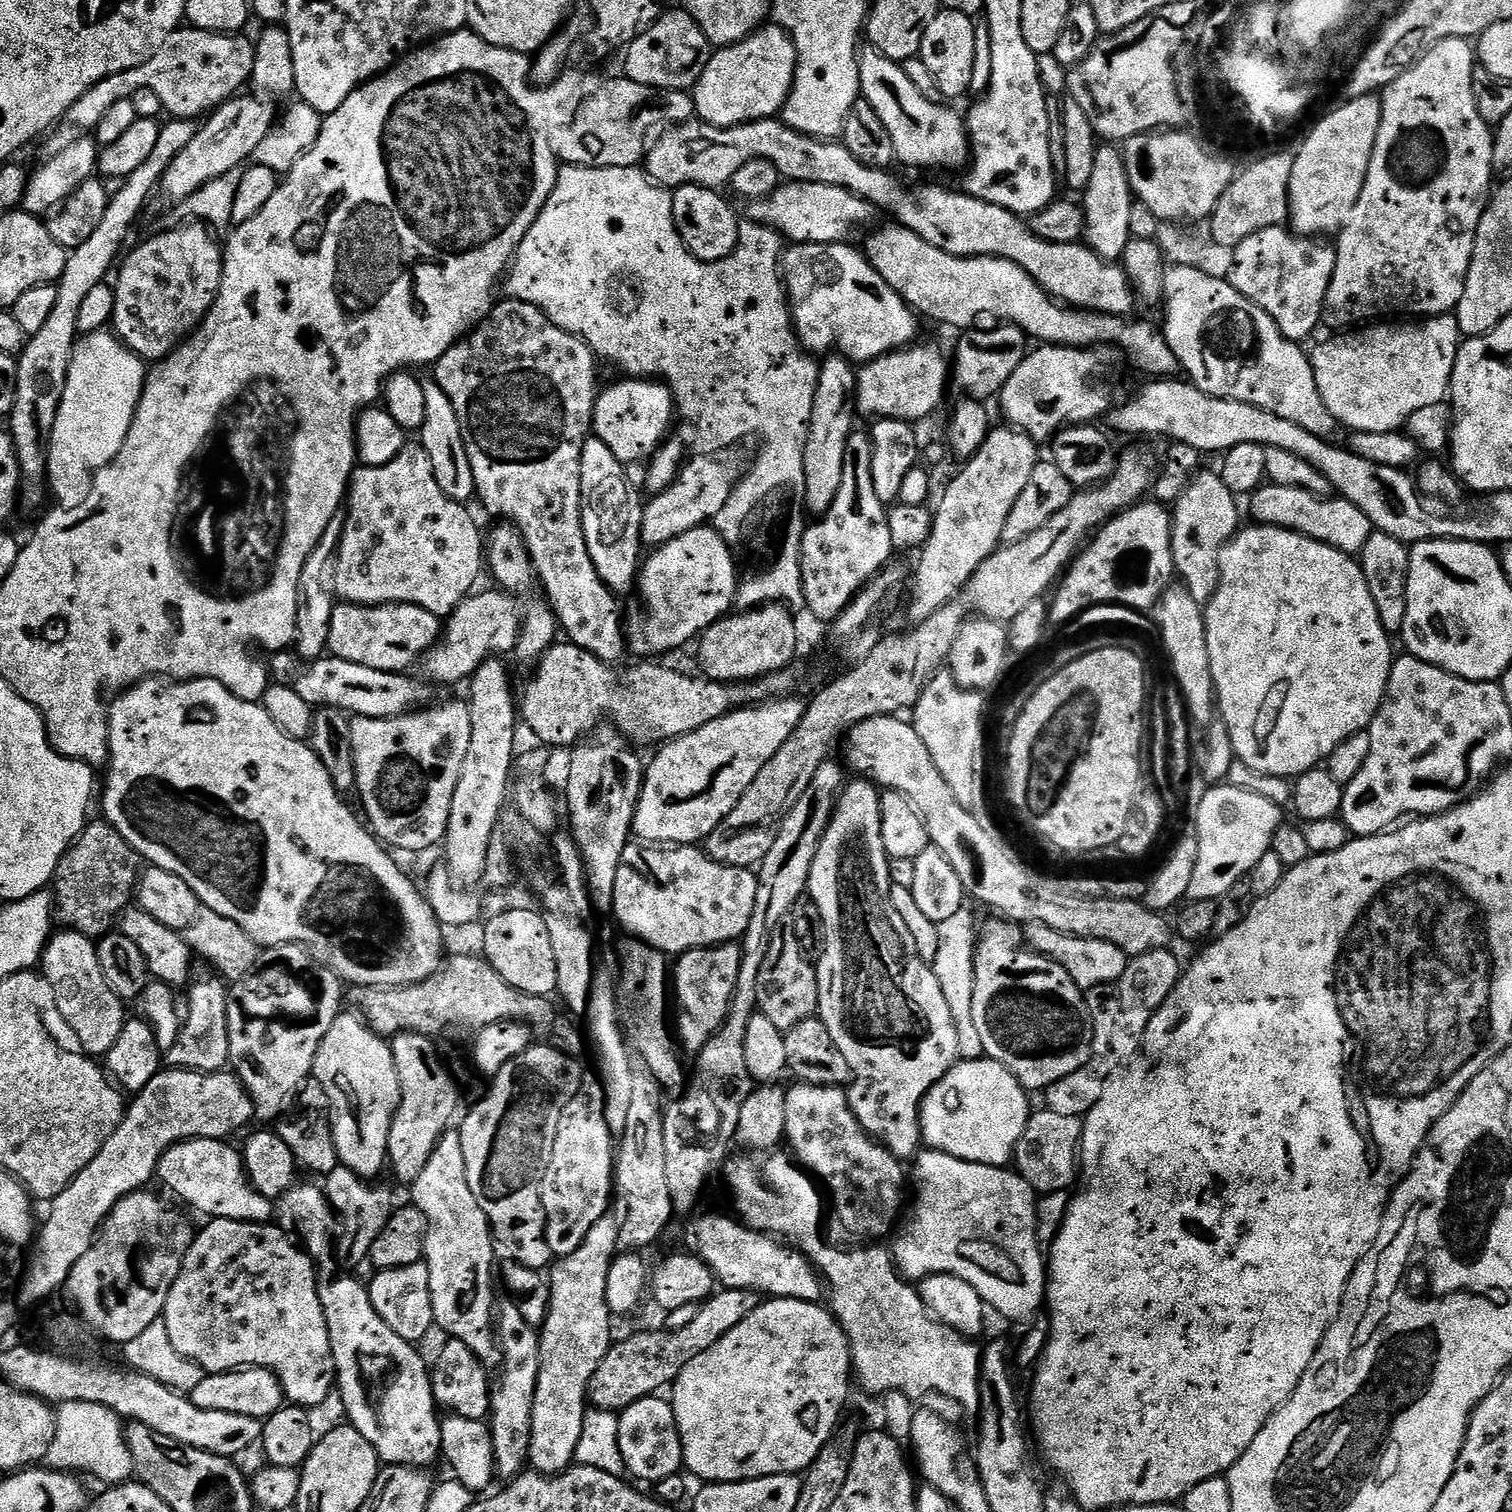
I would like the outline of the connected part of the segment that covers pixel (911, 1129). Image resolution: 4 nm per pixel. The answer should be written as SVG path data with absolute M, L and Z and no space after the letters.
M856 778L853 784L852 781L845 783L844 791L836 800L836 809L830 818L830 826L826 826L826 834L818 846L818 854L814 854L814 866L810 866L807 895L811 896L818 910L822 910L822 922L826 922L824 950L820 953L818 963L815 965L818 982L818 1018L826 1026L826 1030L830 1030L830 1038L834 1038L834 1046L838 1046L842 1058L846 1058L846 1066L850 1073L850 1083L846 1088L850 1110L854 1110L854 1118L858 1118L862 1130L866 1130L868 1136L871 1136L886 1150L890 1150L890 1154L894 1154L897 1160L908 1162L922 1148L920 1105L924 1103L930 1089L960 1060L960 1051L958 1050L958 1032L954 1030L954 1018L950 1018L950 1006L946 1006L946 998L942 995L942 986L938 986L936 971L929 961L924 960L918 954L918 946L914 946L910 926L906 926L906 922L902 922L902 917L898 915L898 910L894 910L890 861L886 854L886 846L882 846L881 795L881 789L868 778Z

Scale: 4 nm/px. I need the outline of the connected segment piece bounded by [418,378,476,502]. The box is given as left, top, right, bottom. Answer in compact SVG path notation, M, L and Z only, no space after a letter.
M435 379L423 381L426 396L425 422L418 433L418 442L426 450L430 458L430 466L434 466L434 478L438 478L438 486L442 486L442 494L451 500L468 502L476 496L474 470L470 470L470 458L466 454L466 446L462 442L462 426L458 426L458 414L454 414L454 406L450 406L450 398L438 386Z

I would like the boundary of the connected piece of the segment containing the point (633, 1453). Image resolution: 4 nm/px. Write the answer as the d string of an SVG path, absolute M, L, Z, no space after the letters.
M656 1394L644 1396L619 1413L618 1446L627 1474L636 1480L659 1482L677 1475L684 1468L684 1451L674 1410L667 1399L660 1398Z

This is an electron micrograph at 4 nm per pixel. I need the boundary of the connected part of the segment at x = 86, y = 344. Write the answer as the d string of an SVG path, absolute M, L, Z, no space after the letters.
M111 331L81 335L70 352L68 375L63 377L64 397L60 400L60 413L52 424L50 440L50 488L56 491L61 505L75 506L83 501L93 486L94 477L122 450L128 437L140 393L144 391L146 364L131 348L125 346Z

